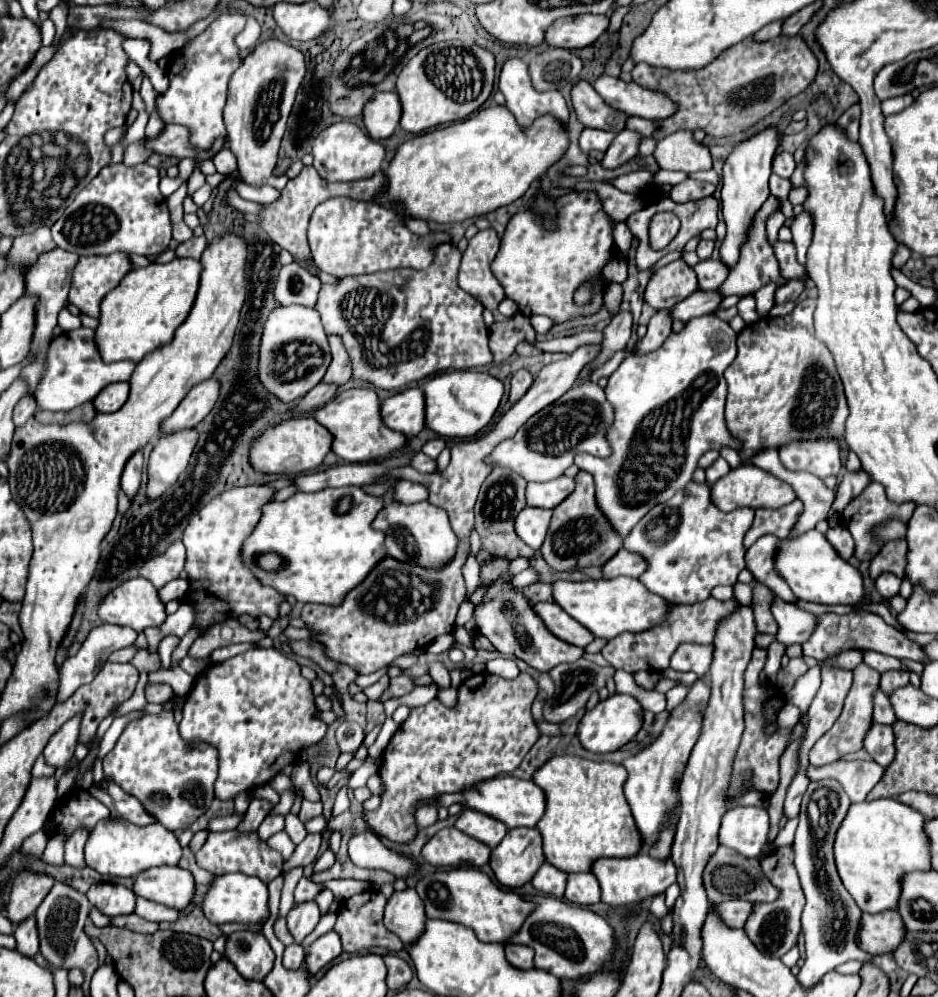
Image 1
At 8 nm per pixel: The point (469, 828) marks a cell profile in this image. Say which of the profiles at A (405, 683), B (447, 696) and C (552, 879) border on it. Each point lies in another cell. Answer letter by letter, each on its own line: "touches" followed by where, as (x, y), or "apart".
A: apart
B: apart
C: apart

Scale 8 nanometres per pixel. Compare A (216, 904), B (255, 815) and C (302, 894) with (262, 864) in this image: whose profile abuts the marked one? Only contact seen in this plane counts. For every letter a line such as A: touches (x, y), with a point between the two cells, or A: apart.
A: touches (243, 874)
B: touches (243, 832)
C: apart

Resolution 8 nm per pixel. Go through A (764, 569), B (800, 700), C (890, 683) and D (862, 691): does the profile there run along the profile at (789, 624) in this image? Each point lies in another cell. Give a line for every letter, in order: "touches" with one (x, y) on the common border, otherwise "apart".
A: touches (785, 600)
B: apart
C: apart
D: apart

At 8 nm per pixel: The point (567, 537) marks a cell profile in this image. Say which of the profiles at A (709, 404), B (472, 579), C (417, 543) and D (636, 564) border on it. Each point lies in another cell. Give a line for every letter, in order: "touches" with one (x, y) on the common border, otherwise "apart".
A: touches (598, 505)
B: apart
C: apart
D: touches (611, 556)

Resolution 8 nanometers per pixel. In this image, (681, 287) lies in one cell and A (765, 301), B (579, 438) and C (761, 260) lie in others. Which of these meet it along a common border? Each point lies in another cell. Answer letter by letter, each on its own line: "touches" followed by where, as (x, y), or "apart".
A: apart
B: apart
C: apart

